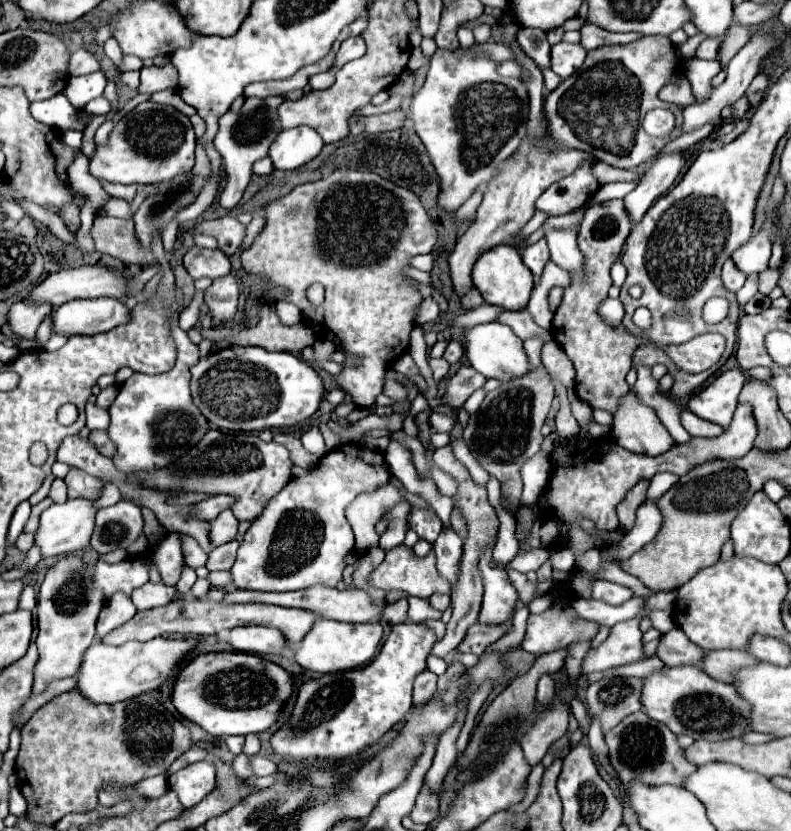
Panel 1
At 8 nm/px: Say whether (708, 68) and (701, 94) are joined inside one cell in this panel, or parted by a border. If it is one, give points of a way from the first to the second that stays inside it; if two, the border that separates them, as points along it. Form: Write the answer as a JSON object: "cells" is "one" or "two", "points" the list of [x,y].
{"cells":"one","points":[[705,81]]}

